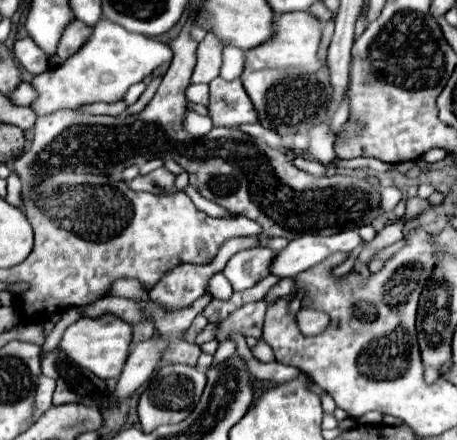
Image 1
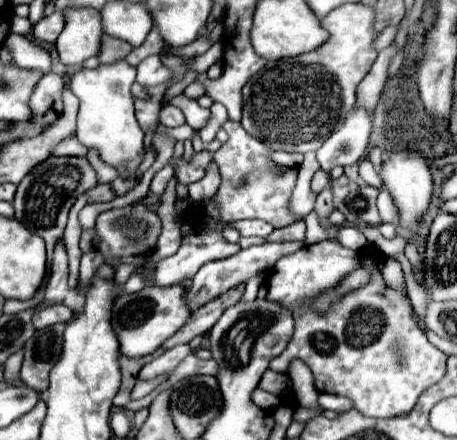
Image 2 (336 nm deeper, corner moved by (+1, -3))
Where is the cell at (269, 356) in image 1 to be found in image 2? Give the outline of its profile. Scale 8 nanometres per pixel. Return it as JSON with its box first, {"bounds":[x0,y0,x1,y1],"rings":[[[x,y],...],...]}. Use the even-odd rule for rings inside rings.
{"bounds":[289,360,319,408],"rings":[[[293,360],[289,364],[289,378],[293,380],[293,394],[295,394],[295,400],[299,406],[305,406],[305,408],[317,408],[317,398],[319,398],[319,392],[317,388],[313,386],[313,374],[311,370],[301,362],[301,360]]]}

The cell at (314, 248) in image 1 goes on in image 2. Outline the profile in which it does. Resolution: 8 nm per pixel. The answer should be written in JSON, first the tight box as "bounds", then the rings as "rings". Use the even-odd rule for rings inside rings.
{"bounds":[185,242,305,310],"rings":[[[265,242],[265,244],[259,244],[259,246],[251,246],[247,250],[241,250],[237,252],[235,256],[231,258],[225,258],[225,260],[215,260],[215,262],[207,262],[203,268],[199,268],[199,272],[191,278],[191,286],[185,288],[185,300],[193,310],[209,304],[211,300],[215,300],[217,296],[221,296],[223,292],[235,288],[237,284],[243,284],[247,280],[251,280],[253,276],[257,276],[259,272],[269,272],[273,270],[273,266],[277,264],[279,258],[283,256],[289,256],[293,252],[297,252],[299,248],[303,248],[305,242],[283,242],[283,244],[271,244],[271,242]]]}

